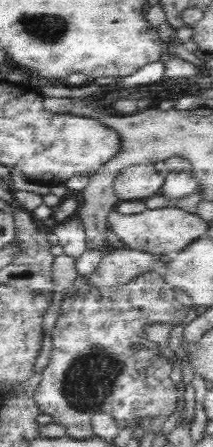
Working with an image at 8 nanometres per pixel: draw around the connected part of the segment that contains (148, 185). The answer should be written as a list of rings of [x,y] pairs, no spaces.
[[[154,164],[125,167],[114,181],[113,192],[120,200],[146,200],[162,191],[164,173],[155,170]]]

